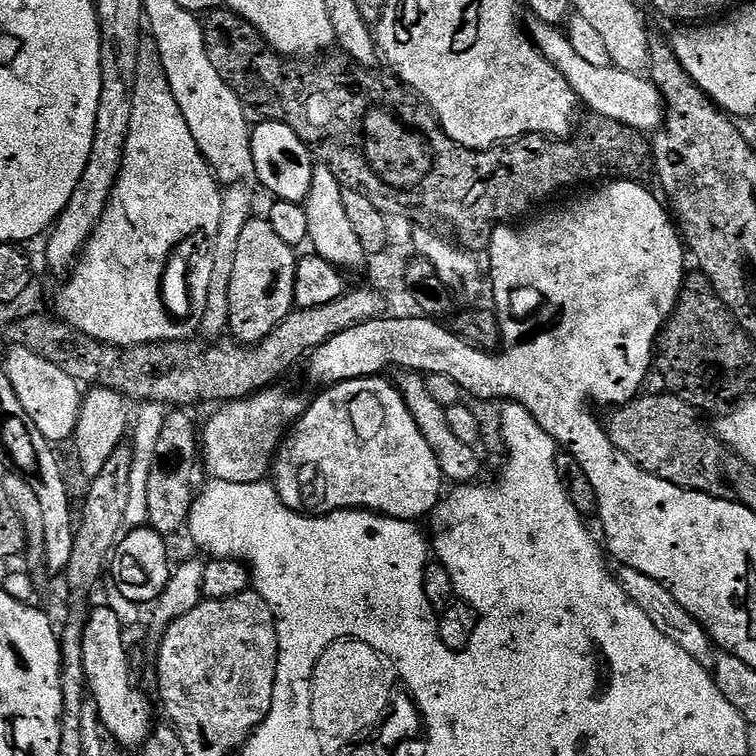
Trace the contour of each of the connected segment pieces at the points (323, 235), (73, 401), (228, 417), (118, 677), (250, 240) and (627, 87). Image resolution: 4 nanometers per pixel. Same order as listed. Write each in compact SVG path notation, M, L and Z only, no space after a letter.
M323 162L317 163L312 170L311 186L308 191L307 198L304 202L304 209L306 210L306 222L307 222L307 234L309 245L313 245L313 251L315 255L320 256L328 263L335 267L346 270L346 268L363 267L365 265L365 259L367 252L364 251L364 247L361 242L358 241L358 234L354 231L354 226L350 223L350 218L347 217L346 208L342 203L343 187L334 176L332 167Z
M15 346L8 352L8 361L2 367L8 373L10 385L18 396L23 410L33 419L34 426L49 442L73 439L76 423L80 417L82 403L81 381L70 378L66 370L54 366L54 362L46 362L36 352L23 346Z
M267 387L255 392L246 399L227 401L208 420L208 425L202 428L202 468L209 472L213 480L232 483L258 483L269 475L274 463L274 457L290 429L304 415L307 399L291 394L280 388Z
M93 607L86 622L82 654L85 662L87 691L94 698L100 711L100 722L109 724L148 724L152 720L152 708L140 701L132 689L134 675L127 664L127 643L124 638L124 624L112 608Z
M251 218L239 235L234 274L230 281L229 333L242 344L259 344L291 312L295 305L297 249L290 247L270 226L267 218Z
M535 21L528 28L529 39L547 60L570 82L577 99L590 108L597 116L608 117L612 121L628 125L632 129L648 134L663 125L665 108L660 92L652 82L639 73L623 71L615 66L598 67L584 61L575 53L574 46L565 31L555 25Z

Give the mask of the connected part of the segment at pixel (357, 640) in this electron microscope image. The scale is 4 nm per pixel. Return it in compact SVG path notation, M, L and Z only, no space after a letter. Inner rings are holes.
M347 636L346 638L333 638L325 643L324 648L317 652L316 660L310 665L309 676L306 678L306 706L312 711L313 718L310 726L324 730L326 734L346 738L356 734L360 728L376 720L378 712L386 712L388 704L396 698L396 694L386 692L400 692L404 690L406 678L402 678L395 660L386 652L369 644L361 637Z

